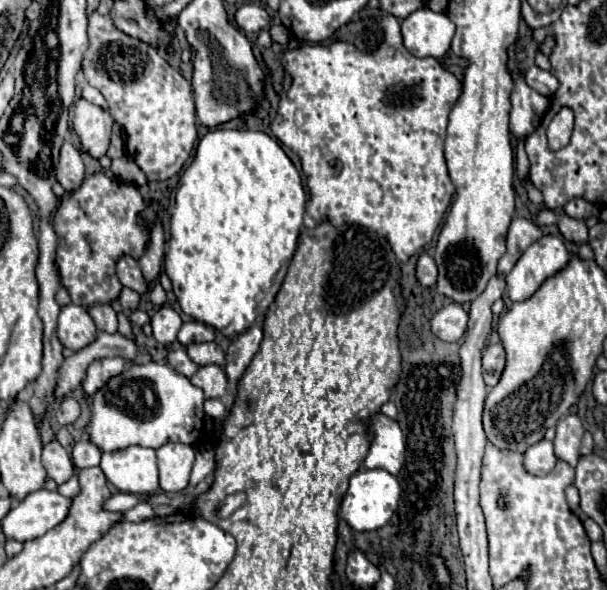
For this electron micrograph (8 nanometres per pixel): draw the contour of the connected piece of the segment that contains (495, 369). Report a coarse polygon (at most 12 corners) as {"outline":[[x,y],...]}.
{"outline":[[501,342],[483,350],[483,378],[495,386],[505,370]]}

